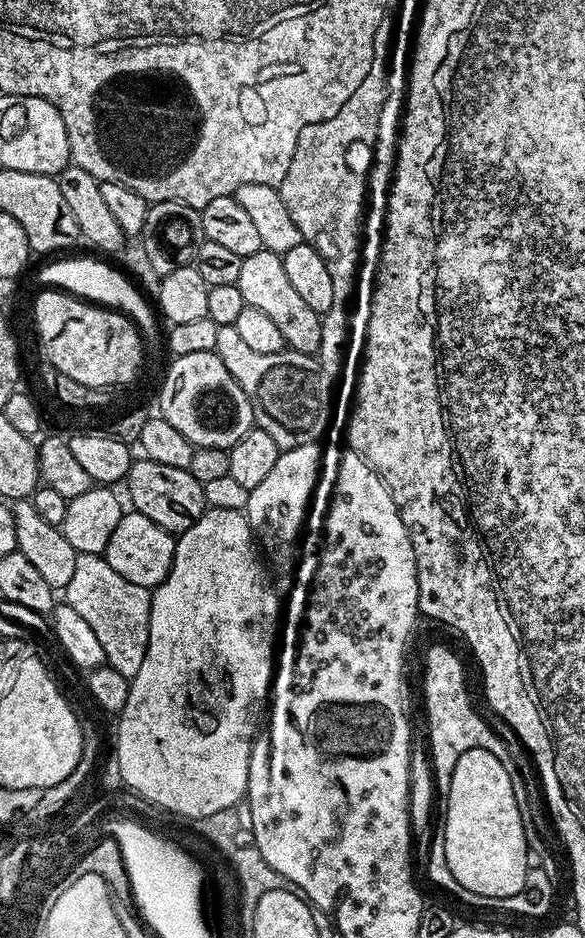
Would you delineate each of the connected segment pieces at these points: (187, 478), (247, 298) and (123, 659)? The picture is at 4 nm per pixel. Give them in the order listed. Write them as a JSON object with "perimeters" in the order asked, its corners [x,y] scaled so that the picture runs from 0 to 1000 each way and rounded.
{"perimeters":[[[[232,488],[227,489],[226,500],[217,505],[217,516],[219,529],[226,532],[224,541],[250,548],[256,557],[270,557],[270,561],[277,561],[285,567],[315,567],[332,561],[332,557],[338,557],[338,552],[352,545],[349,517],[338,515],[320,499],[277,497],[277,493]]],[[[446,267],[415,274],[414,289],[407,291],[403,306],[422,327],[451,332],[474,345],[487,368],[497,374],[525,380],[540,380],[545,376],[554,346],[549,334],[530,330],[530,326],[523,326],[521,320],[506,312],[489,293],[480,270]]],[[[135,590],[126,599],[126,613],[120,620],[106,629],[108,639],[126,650],[133,650],[133,656],[154,666],[154,672],[161,672],[168,684],[178,694],[178,703],[183,711],[202,714],[202,719],[221,723],[236,719],[243,711],[243,701],[250,701],[250,689],[253,688],[253,673],[256,672],[256,646],[260,645],[258,630],[243,625],[229,625],[229,620],[215,620],[202,608],[195,608],[185,602],[176,592]]]]}

